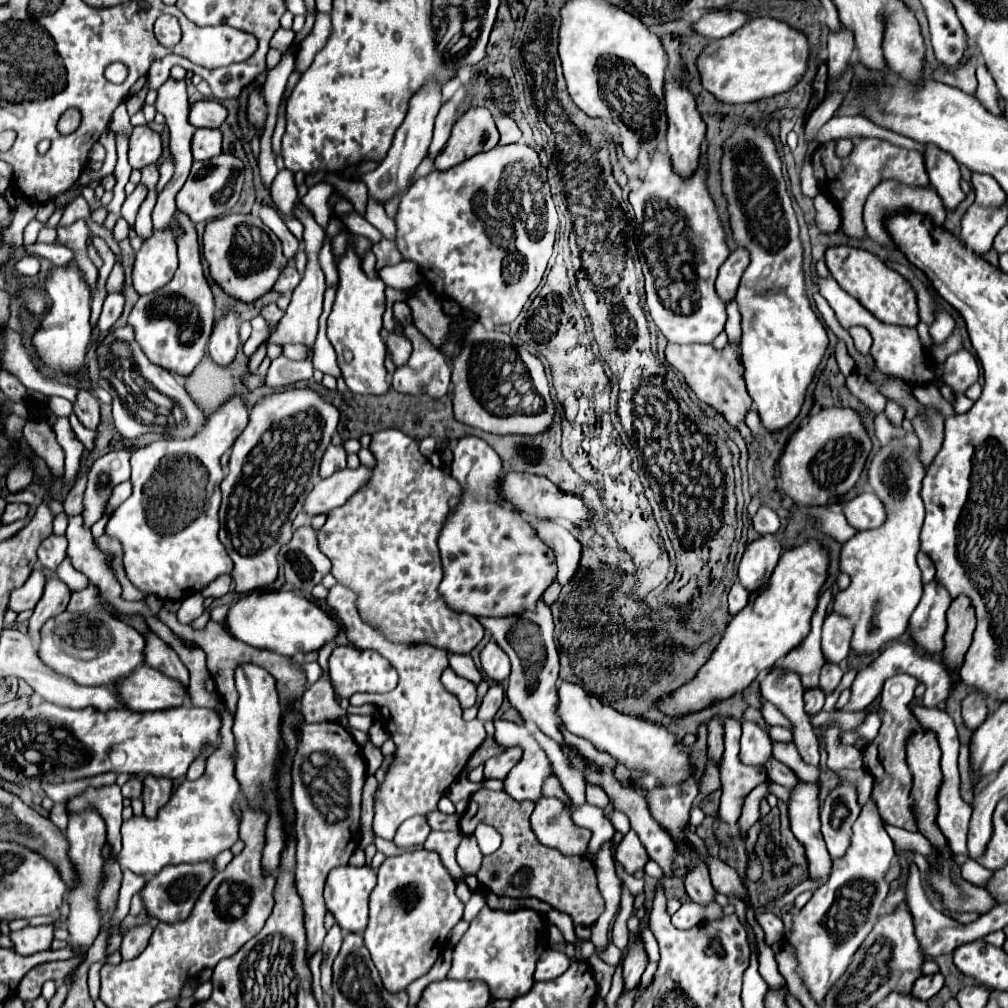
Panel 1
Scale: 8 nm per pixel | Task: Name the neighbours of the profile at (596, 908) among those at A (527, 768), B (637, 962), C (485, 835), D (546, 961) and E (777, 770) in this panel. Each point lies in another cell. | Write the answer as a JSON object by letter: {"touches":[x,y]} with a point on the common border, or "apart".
{"A":{"touches":[516,799]},"B":"apart","C":{"touches":[496,830]},"D":"apart","E":"apart"}

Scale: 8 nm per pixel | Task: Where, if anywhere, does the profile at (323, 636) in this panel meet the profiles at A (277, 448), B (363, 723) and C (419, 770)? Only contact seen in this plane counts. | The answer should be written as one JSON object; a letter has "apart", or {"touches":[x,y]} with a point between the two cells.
{"A":{"touches":[255,591]},"B":"apart","C":{"touches":[334,616]}}

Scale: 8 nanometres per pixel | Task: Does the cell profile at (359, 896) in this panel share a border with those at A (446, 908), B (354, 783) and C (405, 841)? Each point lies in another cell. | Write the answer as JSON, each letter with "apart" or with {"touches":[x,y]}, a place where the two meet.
{"A":{"touches":[368,903]},"B":{"touches":[325,882]},"C":"apart"}

